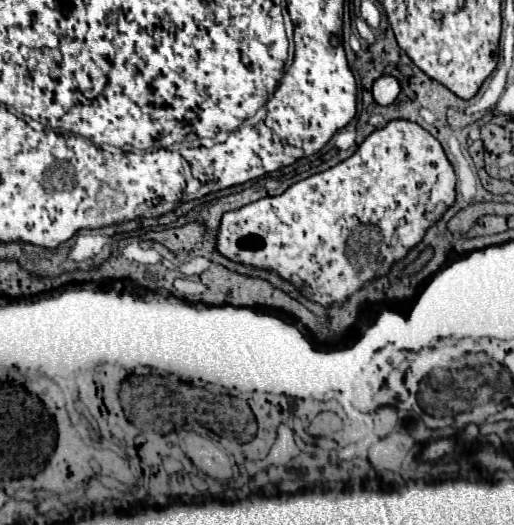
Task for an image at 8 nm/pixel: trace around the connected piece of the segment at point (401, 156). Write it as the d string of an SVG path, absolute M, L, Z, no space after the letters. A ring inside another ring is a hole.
M392 120L384 128L374 130L350 158L334 168L292 184L280 196L266 196L240 210L226 212L216 248L234 262L274 270L286 280L298 276L312 292L312 300L330 306L344 302L364 282L388 274L390 264L404 258L446 208L454 204L454 186L456 176L440 142L416 122Z

